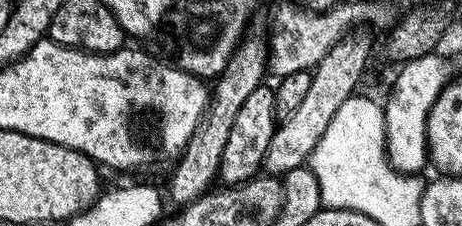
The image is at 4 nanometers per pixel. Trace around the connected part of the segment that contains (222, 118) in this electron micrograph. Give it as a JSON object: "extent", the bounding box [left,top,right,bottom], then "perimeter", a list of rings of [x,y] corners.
{"extent":[169,35,267,207],"perimeter":[[[253,35],[243,37],[238,42],[234,54],[230,56],[228,67],[213,82],[210,103],[206,107],[205,114],[200,119],[196,131],[192,131],[192,139],[188,139],[186,149],[173,166],[175,169],[170,177],[169,204],[171,201],[174,207],[191,205],[197,197],[205,195],[219,180],[218,168],[224,155],[224,146],[228,143],[228,135],[232,135],[232,123],[236,115],[240,115],[240,107],[244,107],[244,99],[248,99],[248,95],[252,95],[252,91],[256,91],[256,87],[263,84],[262,76],[267,76],[267,73],[267,38],[253,37]]]}

